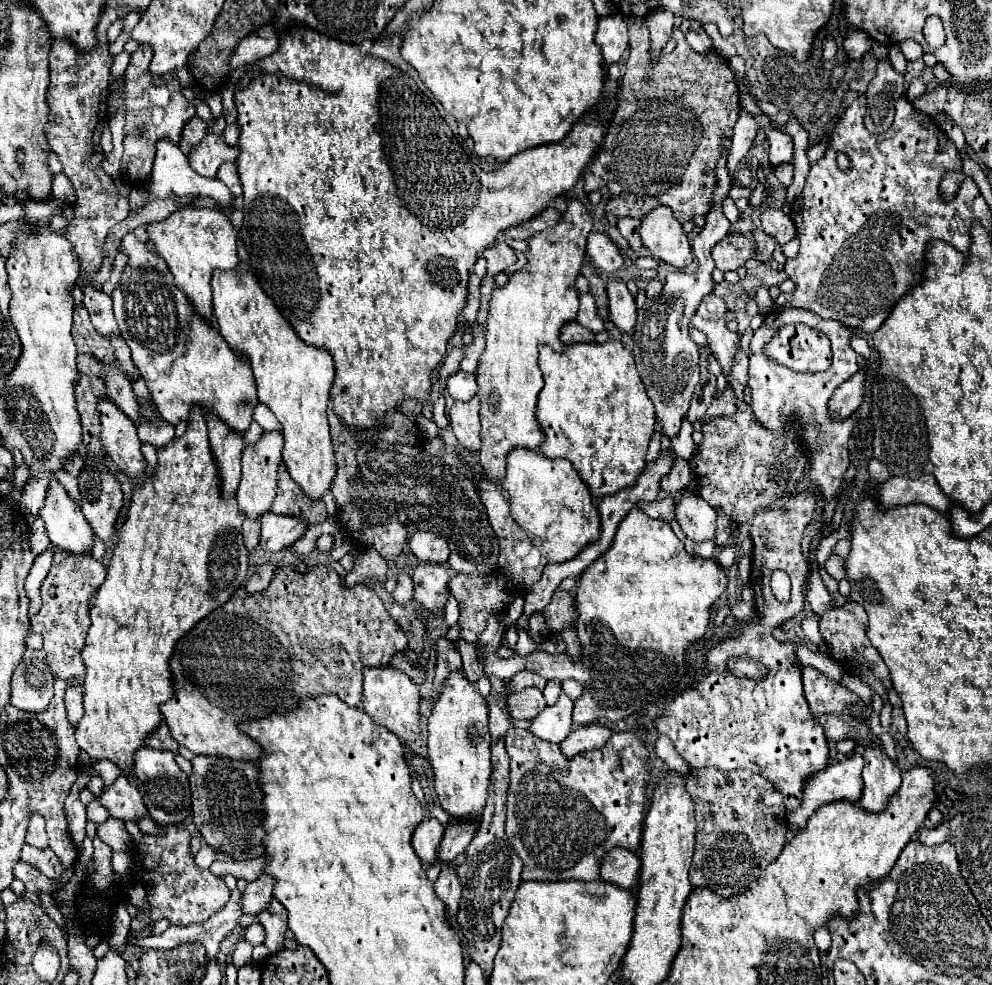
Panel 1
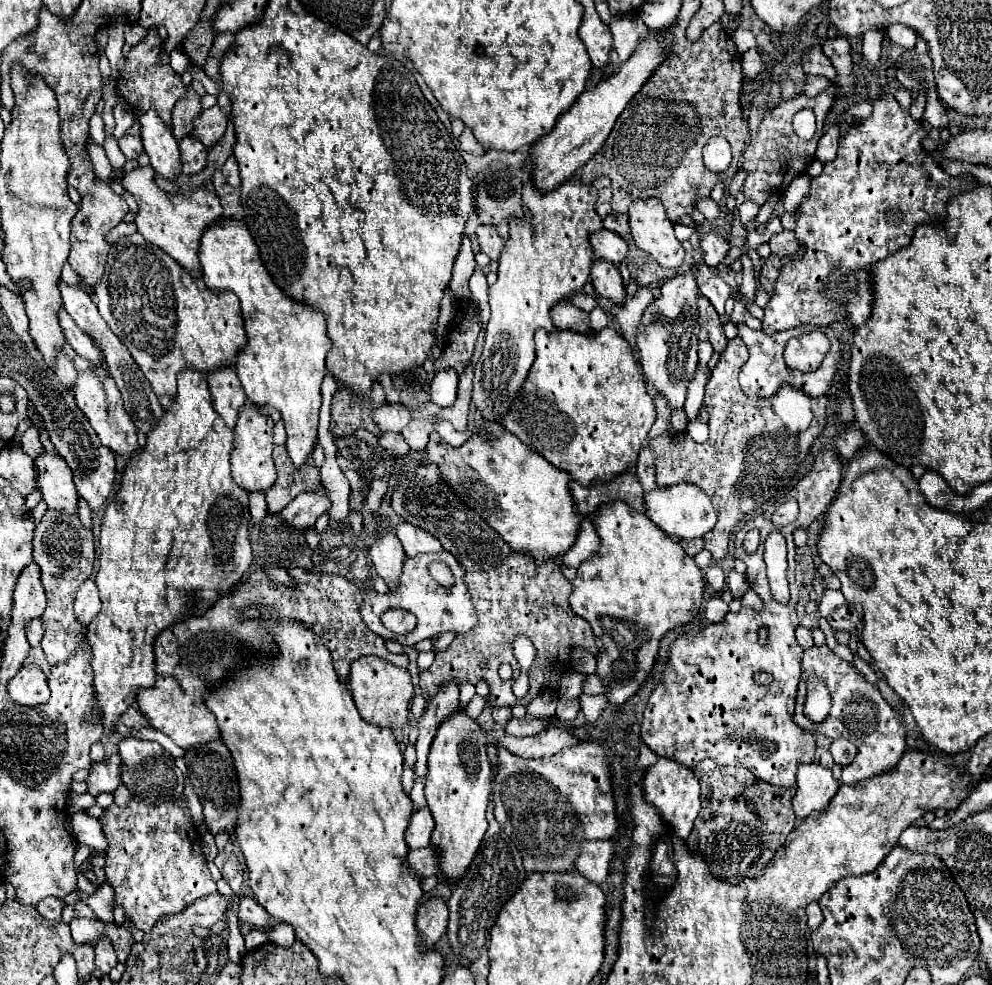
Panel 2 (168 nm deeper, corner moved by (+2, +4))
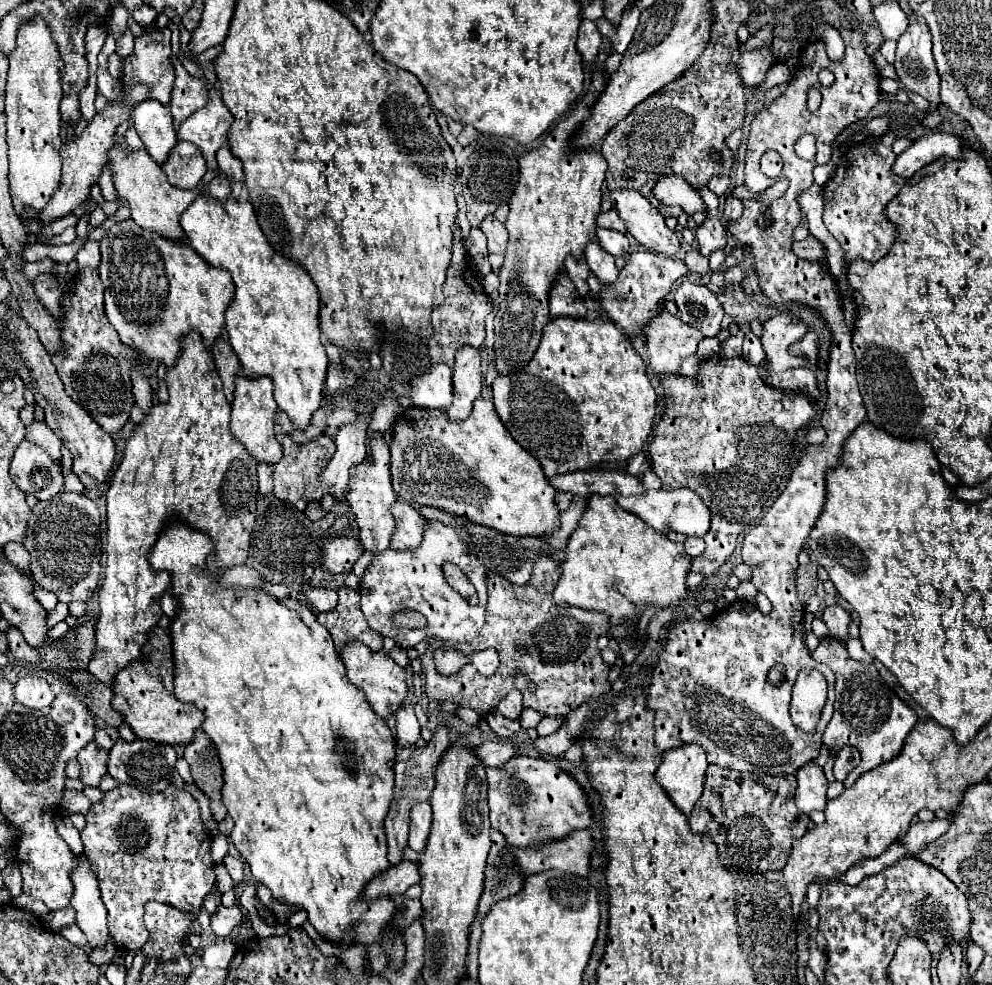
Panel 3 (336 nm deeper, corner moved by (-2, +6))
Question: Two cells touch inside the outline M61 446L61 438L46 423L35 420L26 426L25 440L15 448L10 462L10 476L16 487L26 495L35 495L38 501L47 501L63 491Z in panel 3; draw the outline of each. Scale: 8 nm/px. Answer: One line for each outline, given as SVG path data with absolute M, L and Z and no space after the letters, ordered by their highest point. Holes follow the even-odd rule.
M35 420L31 425L26 426L25 440L30 443L36 443L36 446L46 451L53 461L61 463L61 438L57 437L47 427L46 423Z
M27 440L21 441L15 448L10 462L10 476L19 490L26 495L35 495L38 501L47 501L64 489L61 463L53 461L46 451L36 446L36 443L30 443Z

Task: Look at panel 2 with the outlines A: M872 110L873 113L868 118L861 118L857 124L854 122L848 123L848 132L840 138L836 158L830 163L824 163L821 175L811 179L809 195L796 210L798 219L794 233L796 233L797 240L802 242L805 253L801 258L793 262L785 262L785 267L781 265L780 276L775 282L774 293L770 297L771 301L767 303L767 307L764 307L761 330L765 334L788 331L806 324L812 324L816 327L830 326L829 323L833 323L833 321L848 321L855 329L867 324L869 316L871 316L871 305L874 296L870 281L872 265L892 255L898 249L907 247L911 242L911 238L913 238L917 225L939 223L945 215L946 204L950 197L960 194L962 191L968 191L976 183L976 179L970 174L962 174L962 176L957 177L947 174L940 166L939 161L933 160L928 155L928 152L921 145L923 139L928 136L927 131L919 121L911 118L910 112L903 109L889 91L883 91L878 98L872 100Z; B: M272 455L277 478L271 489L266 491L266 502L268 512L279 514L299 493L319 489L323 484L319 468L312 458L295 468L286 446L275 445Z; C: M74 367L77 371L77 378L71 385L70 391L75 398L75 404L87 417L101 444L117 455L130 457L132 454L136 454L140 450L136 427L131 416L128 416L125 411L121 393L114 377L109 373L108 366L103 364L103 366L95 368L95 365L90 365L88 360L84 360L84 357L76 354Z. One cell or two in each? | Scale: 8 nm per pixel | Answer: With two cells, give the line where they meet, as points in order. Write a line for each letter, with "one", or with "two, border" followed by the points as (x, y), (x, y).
A: one
B: one
C: one

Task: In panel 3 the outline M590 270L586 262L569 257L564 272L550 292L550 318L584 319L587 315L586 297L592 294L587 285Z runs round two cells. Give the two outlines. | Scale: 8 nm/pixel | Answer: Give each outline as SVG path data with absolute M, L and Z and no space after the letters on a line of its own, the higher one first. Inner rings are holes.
M569 257L564 262L564 272L571 279L572 283L578 289L578 294L584 297L591 296L587 279L589 277L589 267L584 261L577 261L575 258Z
M566 272L558 278L550 292L550 318L584 319L587 315L586 297L578 294L578 289L568 279Z

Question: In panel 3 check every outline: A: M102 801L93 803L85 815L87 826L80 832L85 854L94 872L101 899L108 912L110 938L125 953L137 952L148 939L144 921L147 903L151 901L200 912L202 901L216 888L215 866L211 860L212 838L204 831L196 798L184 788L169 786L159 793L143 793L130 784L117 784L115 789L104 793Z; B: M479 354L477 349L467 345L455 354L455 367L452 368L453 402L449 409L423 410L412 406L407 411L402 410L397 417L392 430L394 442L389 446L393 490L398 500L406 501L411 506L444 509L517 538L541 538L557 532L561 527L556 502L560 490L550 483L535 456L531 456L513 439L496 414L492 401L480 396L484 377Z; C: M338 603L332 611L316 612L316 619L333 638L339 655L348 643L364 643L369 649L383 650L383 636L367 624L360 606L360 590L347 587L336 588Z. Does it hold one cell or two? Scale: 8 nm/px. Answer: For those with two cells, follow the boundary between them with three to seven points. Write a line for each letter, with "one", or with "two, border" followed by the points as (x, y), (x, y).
A: one
B: two, border (480, 396), (472, 403), (470, 413), (460, 422), (449, 421), (444, 415), (446, 411)
C: one

